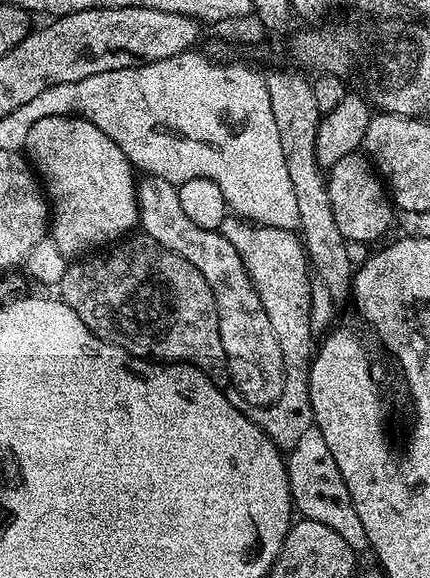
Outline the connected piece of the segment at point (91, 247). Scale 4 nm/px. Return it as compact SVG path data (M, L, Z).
M83 117L37 119L29 127L23 149L49 202L49 237L67 259L94 254L138 226L136 170L101 127Z

